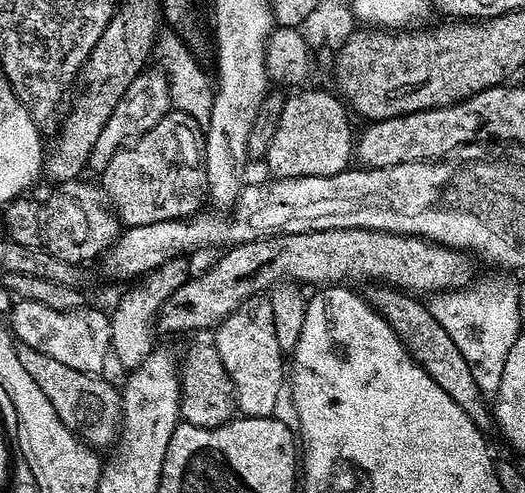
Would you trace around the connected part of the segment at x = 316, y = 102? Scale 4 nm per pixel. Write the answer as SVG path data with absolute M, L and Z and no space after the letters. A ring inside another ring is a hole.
M305 89L302 93L295 94L294 97L292 97L292 95L286 96L283 115L279 119L279 127L275 130L275 139L271 139L271 147L269 148L267 164L269 164L270 171L273 172L270 174L277 179L287 177L326 177L327 175L335 175L336 173L341 173L345 169L350 168L351 161L349 161L349 156L352 158L355 153L355 133L353 137L353 129L349 126L350 114L347 112L347 109L347 114L345 114L344 108L346 109L346 106L343 104L340 96L334 95L334 97L332 97L331 94L324 93L321 89Z

